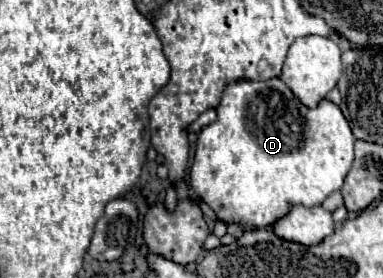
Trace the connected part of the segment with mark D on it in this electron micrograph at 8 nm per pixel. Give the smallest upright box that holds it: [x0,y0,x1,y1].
[190,79,354,227]

